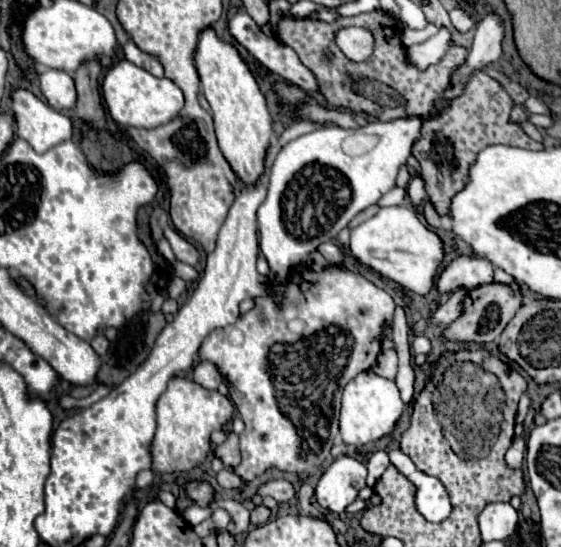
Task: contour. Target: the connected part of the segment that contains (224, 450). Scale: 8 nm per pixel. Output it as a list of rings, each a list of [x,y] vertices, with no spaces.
[[[232,432],[230,438],[214,450],[214,456],[222,460],[226,468],[236,468],[240,464],[240,448],[238,448],[238,436]]]

